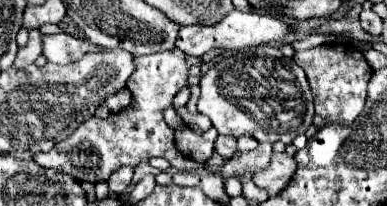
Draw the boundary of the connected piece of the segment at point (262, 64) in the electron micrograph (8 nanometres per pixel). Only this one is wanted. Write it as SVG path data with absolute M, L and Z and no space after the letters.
M265 44L265 46L251 46L247 50L233 52L219 62L215 62L207 74L201 78L201 96L197 100L197 110L205 114L219 134L231 134L235 138L249 134L257 142L285 142L291 144L297 134L307 132L307 128L313 124L313 94L307 82L307 76L301 66L293 58L287 58L281 54L277 46Z

